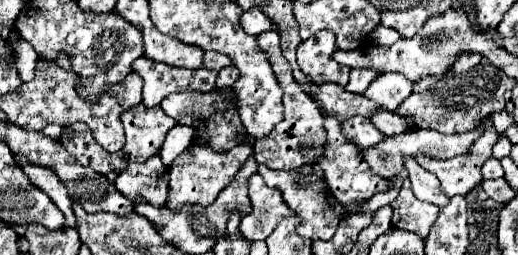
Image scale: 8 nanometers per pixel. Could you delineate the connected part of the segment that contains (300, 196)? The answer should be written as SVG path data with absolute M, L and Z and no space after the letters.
M259 165L259 173L261 177L265 179L267 185L271 187L279 187L281 193L283 193L283 199L285 203L289 205L289 209L293 209L297 213L297 217L301 219L301 225L299 225L299 235L305 237L305 239L329 239L331 235L335 235L335 227L337 223L341 221L341 217L345 215L343 211L343 205L339 205L339 201L335 201L335 197L331 197L325 181L319 181L315 185L297 185L297 181L301 177L305 177L307 173L313 173L313 167L309 165L307 169L303 169L303 173L299 177L291 177L291 173L283 173L283 171L275 171L275 169L269 169L265 165Z

